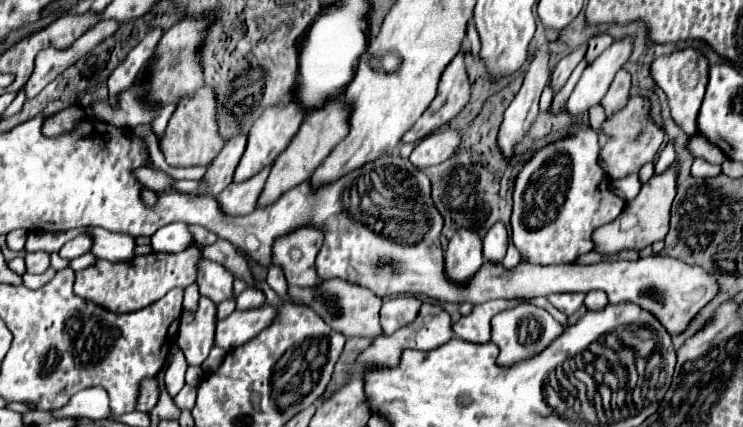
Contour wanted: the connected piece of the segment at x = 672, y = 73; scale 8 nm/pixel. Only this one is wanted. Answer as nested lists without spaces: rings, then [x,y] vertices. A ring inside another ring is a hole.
[[[684,49],[684,51],[676,51],[668,57],[660,57],[652,63],[650,67],[650,75],[654,79],[654,83],[666,93],[668,97],[668,107],[670,107],[670,113],[674,115],[674,121],[676,125],[686,133],[686,135],[694,135],[696,133],[696,117],[698,117],[698,109],[700,109],[700,103],[702,103],[702,97],[704,97],[704,89],[706,89],[706,79],[708,79],[708,63],[706,59],[702,57],[702,53],[694,51],[694,49]],[[694,63],[694,73],[696,73],[696,79],[692,79],[690,83],[684,79],[684,69],[686,65]]]

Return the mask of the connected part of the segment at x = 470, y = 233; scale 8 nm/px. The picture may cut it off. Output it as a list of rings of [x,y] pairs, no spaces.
[[[468,227],[458,229],[446,249],[446,275],[456,283],[464,283],[480,269],[482,263],[482,239],[478,231]]]

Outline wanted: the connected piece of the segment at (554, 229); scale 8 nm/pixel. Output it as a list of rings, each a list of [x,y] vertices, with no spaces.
[[[580,129],[568,139],[538,149],[532,155],[532,159],[524,163],[514,185],[514,211],[510,225],[512,225],[512,243],[522,253],[526,263],[532,265],[572,263],[578,255],[592,251],[594,247],[592,231],[604,223],[614,221],[622,213],[626,201],[620,199],[610,189],[608,175],[602,171],[598,157],[600,157],[600,145],[596,133],[590,129]]]

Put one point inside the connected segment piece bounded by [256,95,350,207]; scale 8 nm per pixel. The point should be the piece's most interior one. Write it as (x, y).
(322, 130)

